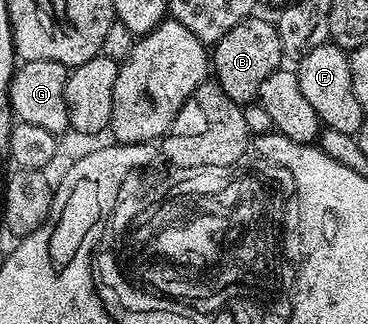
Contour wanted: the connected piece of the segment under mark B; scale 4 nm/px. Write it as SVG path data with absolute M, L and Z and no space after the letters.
M249 17L234 25L234 29L219 39L210 51L214 82L222 89L222 93L226 93L226 97L230 97L230 101L241 105L259 100L262 83L266 77L270 77L270 73L281 70L286 59L277 24L272 19L256 18Z

